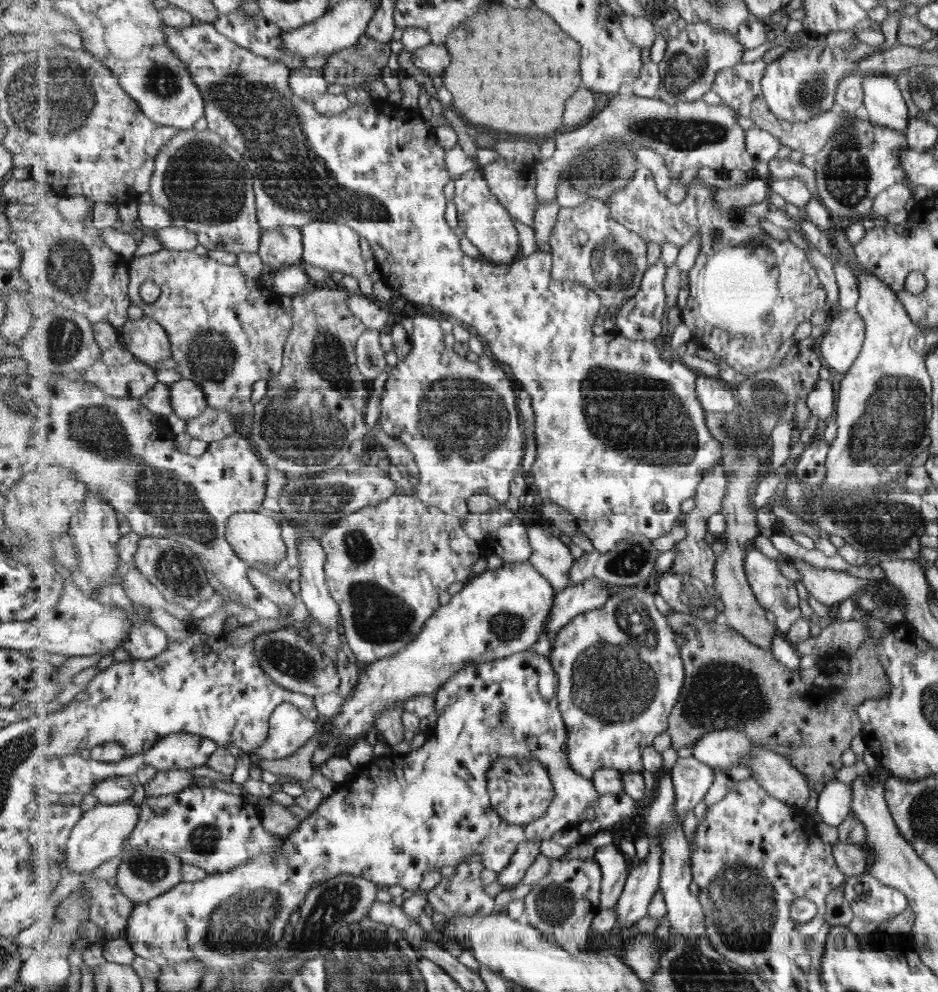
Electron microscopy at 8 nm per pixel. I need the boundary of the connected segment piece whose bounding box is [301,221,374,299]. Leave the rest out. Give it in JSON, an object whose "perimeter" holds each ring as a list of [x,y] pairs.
{"perimeter":[[[314,221],[312,224],[305,224],[302,230],[302,240],[304,241],[304,257],[305,264],[309,264],[313,267],[319,267],[327,272],[337,271],[342,275],[350,275],[357,281],[359,291],[366,297],[371,297],[373,294],[373,284],[365,272],[365,260],[363,260],[363,254],[361,254],[361,244],[359,244],[360,235],[348,225],[338,222],[323,222]]]}

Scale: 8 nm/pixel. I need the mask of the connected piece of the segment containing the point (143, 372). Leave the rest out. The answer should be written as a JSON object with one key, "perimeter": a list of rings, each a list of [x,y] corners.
{"perimeter":[[[102,359],[83,370],[78,377],[82,381],[93,382],[110,395],[141,399],[159,382],[155,371],[151,365],[136,359],[119,366],[107,366]]]}

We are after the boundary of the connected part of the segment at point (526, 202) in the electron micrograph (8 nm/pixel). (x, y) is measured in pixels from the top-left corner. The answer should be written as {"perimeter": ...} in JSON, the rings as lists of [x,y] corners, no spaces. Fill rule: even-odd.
{"perimeter":[[[498,157],[486,164],[482,172],[489,188],[508,209],[512,219],[534,231],[539,206],[535,165]]]}

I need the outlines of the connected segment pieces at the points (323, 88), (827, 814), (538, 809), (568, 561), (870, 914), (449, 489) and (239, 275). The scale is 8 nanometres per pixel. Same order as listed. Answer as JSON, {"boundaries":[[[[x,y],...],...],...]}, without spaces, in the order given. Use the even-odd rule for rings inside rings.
{"boundaries":[[[[301,67],[291,69],[289,76],[289,87],[293,93],[305,98],[308,101],[315,102],[329,90],[329,81],[323,78],[323,71]]],[[[829,781],[821,791],[818,809],[823,822],[833,827],[839,827],[852,813],[853,783]]],[[[502,757],[493,768],[489,770],[489,794],[492,797],[492,805],[501,818],[509,821],[511,825],[520,824],[526,826],[529,823],[539,821],[550,808],[555,798],[555,788],[549,768],[536,759],[515,759]]],[[[537,525],[529,526],[527,533],[532,548],[531,563],[541,575],[551,581],[557,592],[564,591],[569,587],[571,568],[575,564],[569,546]]],[[[871,872],[848,877],[843,885],[857,918],[880,925],[883,920],[900,915],[908,907],[908,899],[904,893],[881,884]]],[[[418,315],[412,322],[413,332],[408,335],[411,350],[403,361],[397,361],[386,380],[379,400],[378,422],[386,434],[400,440],[413,454],[420,477],[419,483],[413,487],[414,495],[426,505],[461,519],[467,518],[472,496],[491,495],[501,504],[511,496],[511,482],[521,467],[527,444],[515,383],[507,378],[503,368],[497,366],[497,360],[489,353],[471,362],[465,356],[445,348],[445,332],[435,318]]],[[[161,249],[157,252],[154,251],[154,253],[151,253],[148,256],[132,260],[130,270],[130,296],[132,297],[132,302],[143,310],[144,315],[156,320],[169,334],[169,339],[171,340],[173,348],[173,358],[177,362],[175,370],[181,374],[181,378],[193,380],[193,382],[200,384],[201,387],[204,388],[205,393],[207,393],[209,405],[211,407],[227,410],[227,412],[231,412],[233,416],[237,416],[239,420],[243,420],[243,425],[239,425],[239,433],[251,440],[251,426],[255,424],[256,412],[255,404],[252,402],[254,384],[260,380],[269,381],[281,372],[281,369],[284,367],[285,346],[288,343],[288,339],[293,328],[292,316],[289,316],[289,314],[287,314],[283,309],[281,297],[274,294],[273,290],[268,290],[268,288],[263,286],[257,280],[251,280],[245,277],[243,272],[236,265],[227,266],[227,264],[221,264],[221,262],[217,262],[217,260],[209,258],[206,254],[203,256],[197,256],[193,251],[173,251],[166,249]],[[147,280],[153,281],[153,283],[157,284],[162,290],[157,300],[151,303],[143,302],[141,296],[139,296],[141,284],[143,284],[143,282],[147,282]]]]}

